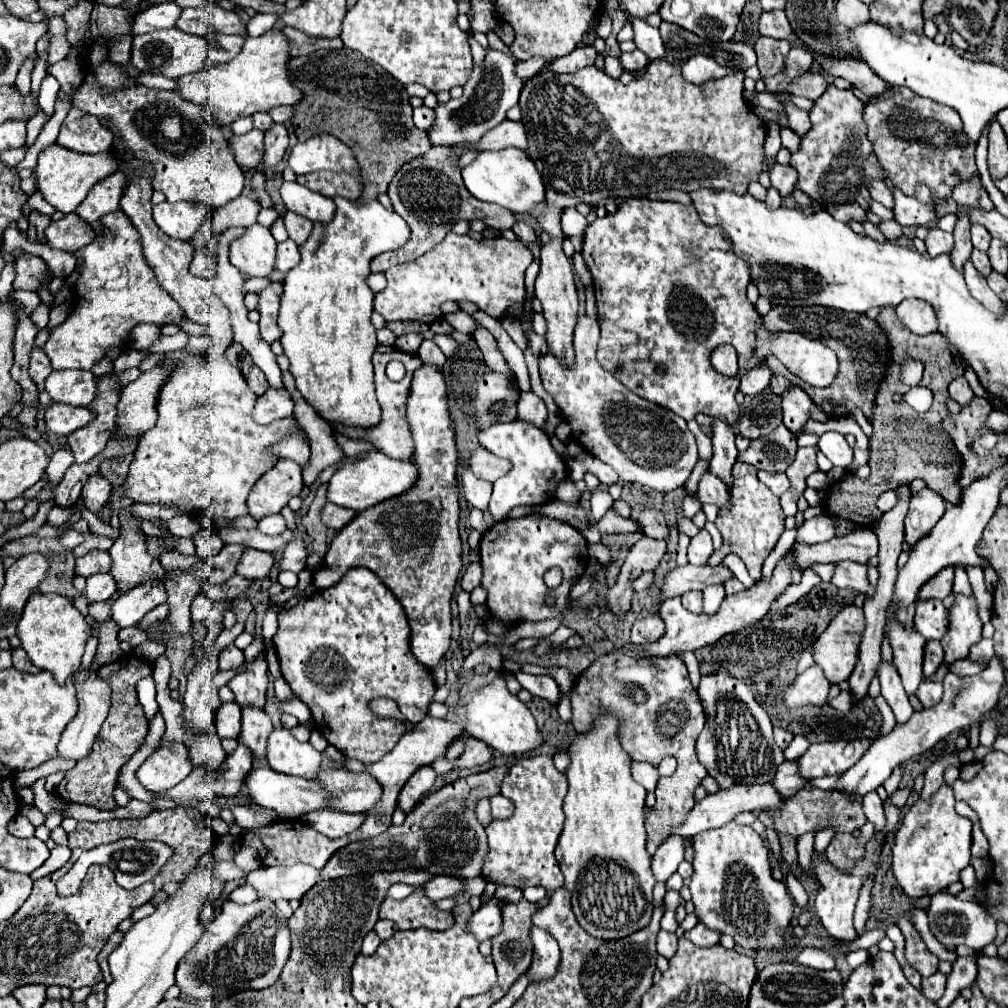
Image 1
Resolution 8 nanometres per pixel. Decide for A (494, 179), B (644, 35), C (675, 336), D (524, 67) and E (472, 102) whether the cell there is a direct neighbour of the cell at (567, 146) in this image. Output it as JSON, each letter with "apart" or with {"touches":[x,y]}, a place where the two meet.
{"A":{"touches":[539,175]},"B":{"touches":[656,59]},"C":{"touches":[635,196]},"D":{"touches":[535,74]},"E":{"touches":[519,92]}}

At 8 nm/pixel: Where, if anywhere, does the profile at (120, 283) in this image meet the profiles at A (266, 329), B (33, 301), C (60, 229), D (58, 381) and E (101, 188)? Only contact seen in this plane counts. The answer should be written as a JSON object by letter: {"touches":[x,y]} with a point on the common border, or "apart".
{"A":"apart","B":"apart","C":{"touches":[85,245]},"D":{"touches":[72,368]},"E":{"touches":[108,213]}}

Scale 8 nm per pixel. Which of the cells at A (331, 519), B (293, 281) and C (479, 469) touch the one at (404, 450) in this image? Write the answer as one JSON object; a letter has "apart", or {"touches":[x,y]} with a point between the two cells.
{"A":"apart","B":{"touches":[376,398]},"C":"apart"}

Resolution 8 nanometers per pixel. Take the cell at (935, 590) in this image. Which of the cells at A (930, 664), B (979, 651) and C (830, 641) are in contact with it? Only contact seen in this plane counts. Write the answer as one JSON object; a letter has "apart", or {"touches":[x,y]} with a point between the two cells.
{"A":"apart","B":"apart","C":"apart"}

